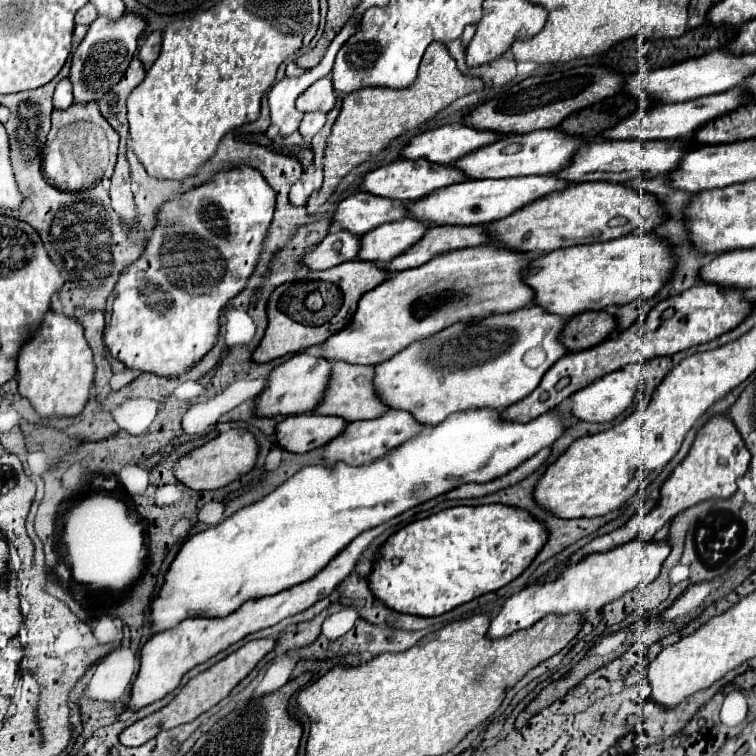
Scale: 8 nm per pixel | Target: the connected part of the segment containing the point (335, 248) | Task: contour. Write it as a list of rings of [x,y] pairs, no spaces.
[[[333,231],[327,233],[327,237],[317,247],[305,253],[301,263],[311,271],[323,271],[339,263],[353,261],[357,253],[359,253],[359,237],[351,235],[349,231]]]

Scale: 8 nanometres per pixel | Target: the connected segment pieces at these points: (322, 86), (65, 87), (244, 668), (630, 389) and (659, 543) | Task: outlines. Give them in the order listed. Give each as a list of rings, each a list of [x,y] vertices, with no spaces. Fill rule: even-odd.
[[[325,77],[315,81],[305,93],[301,93],[301,97],[297,97],[295,105],[303,113],[309,113],[309,111],[329,113],[335,105],[335,91],[333,91],[331,79]]]
[[[65,77],[65,79],[61,79],[61,81],[57,83],[55,95],[53,95],[53,105],[55,105],[55,109],[67,109],[71,103],[73,103],[71,81],[69,81],[69,77]]]
[[[257,639],[257,641],[245,643],[241,649],[233,651],[233,653],[231,653],[229,657],[225,657],[223,661],[215,663],[215,665],[209,667],[207,671],[203,671],[203,673],[199,673],[197,677],[193,677],[193,679],[177,693],[177,697],[175,697],[169,705],[165,705],[163,709],[159,709],[159,711],[155,711],[155,713],[151,713],[151,715],[147,715],[147,717],[143,717],[143,719],[139,719],[137,723],[133,723],[133,725],[127,727],[125,731],[121,731],[119,741],[121,741],[125,747],[139,747],[139,745],[147,743],[149,739],[153,739],[161,729],[173,729],[173,727],[179,727],[179,725],[183,725],[183,723],[189,723],[189,721],[197,719],[201,713],[209,711],[213,705],[217,705],[221,699],[225,699],[225,697],[229,695],[229,691],[231,691],[241,679],[245,679],[245,677],[253,671],[253,667],[275,647],[273,643],[275,643],[273,639]]]
[[[629,369],[613,371],[571,395],[571,413],[587,423],[607,423],[621,415],[635,399],[639,381]]]
[[[667,535],[661,539],[647,541],[647,543],[637,537],[625,545],[613,547],[613,551],[591,553],[589,557],[585,557],[585,561],[565,565],[557,579],[533,583],[533,585],[521,589],[519,593],[511,595],[507,599],[507,603],[501,607],[499,615],[493,617],[491,627],[489,627],[489,637],[499,639],[499,637],[511,635],[515,631],[527,629],[533,623],[537,623],[541,617],[545,617],[547,613],[565,615],[571,611],[581,611],[581,613],[587,613],[591,609],[601,611],[603,605],[633,591],[639,583],[649,585],[659,575],[661,565],[667,559],[669,551],[671,551],[671,545],[669,545]]]

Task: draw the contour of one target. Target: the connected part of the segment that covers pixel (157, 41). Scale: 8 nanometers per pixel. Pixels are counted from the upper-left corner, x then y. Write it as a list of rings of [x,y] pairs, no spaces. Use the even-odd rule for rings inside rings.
[[[153,31],[147,39],[145,39],[145,43],[143,43],[143,47],[141,47],[141,51],[139,51],[139,59],[143,61],[143,65],[149,69],[149,65],[153,65],[153,61],[159,57],[159,51],[161,51],[161,31]]]

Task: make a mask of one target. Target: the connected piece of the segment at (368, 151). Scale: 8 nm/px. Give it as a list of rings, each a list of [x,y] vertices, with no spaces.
[[[435,41],[429,45],[425,51],[425,57],[419,65],[419,75],[417,81],[405,89],[387,89],[387,87],[365,87],[359,91],[353,91],[343,99],[341,113],[335,119],[333,131],[327,137],[327,147],[325,147],[325,161],[323,161],[323,171],[325,171],[325,181],[317,193],[311,195],[309,201],[309,213],[317,213],[317,209],[329,199],[329,195],[335,191],[339,181],[357,165],[365,163],[369,157],[379,155],[389,141],[395,137],[403,135],[409,129],[415,129],[423,125],[425,121],[433,119],[441,109],[445,109],[449,103],[455,99],[475,93],[483,89],[483,81],[477,77],[467,77],[463,75],[453,57],[449,55],[447,47]]]

